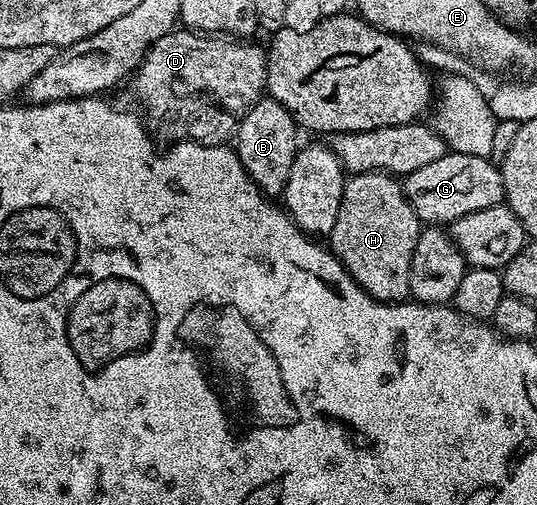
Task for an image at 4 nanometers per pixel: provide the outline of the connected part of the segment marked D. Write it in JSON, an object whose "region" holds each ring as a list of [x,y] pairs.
{"region":[[[186,27],[157,39],[130,78],[146,124],[159,129],[168,125],[197,145],[227,145],[235,136],[239,118],[267,88],[267,49],[255,43],[230,35],[204,35]]]}

